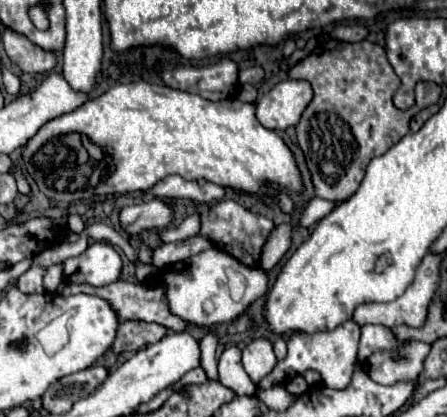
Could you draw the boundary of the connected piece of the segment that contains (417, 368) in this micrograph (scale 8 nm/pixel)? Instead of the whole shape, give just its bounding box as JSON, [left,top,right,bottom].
[364,341,430,385]

